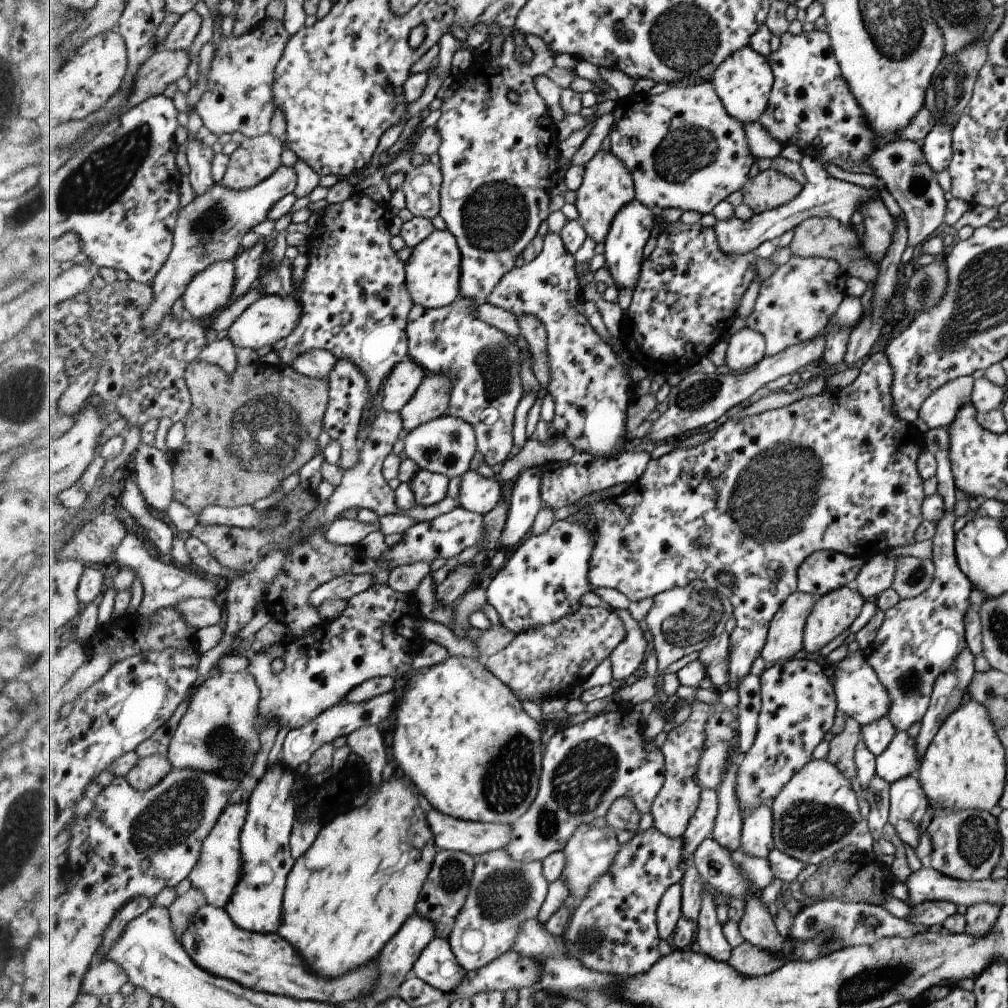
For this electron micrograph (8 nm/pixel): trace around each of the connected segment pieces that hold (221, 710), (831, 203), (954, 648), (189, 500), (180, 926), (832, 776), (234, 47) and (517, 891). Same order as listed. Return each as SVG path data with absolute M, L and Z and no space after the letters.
M217 670L190 699L189 710L181 719L168 752L173 768L217 772L227 780L241 780L243 776L253 775L255 756L261 752L257 718L262 689L255 675L248 670Z
M804 154L801 162L807 174L807 186L804 186L802 194L797 199L792 200L785 206L755 215L751 220L744 221L736 216L728 220L718 220L714 229L718 236L719 248L725 254L735 254L735 256L745 256L750 252L755 252L763 242L767 240L775 243L779 236L785 232L796 229L809 217L834 218L841 224L849 223L849 218L853 212L863 208L863 204L869 198L879 199L879 191L876 188L865 188L855 184L835 179L828 175L823 168L823 164L817 158L811 158Z
M945 426L928 429L923 434L924 448L936 462L936 493L943 502L943 516L934 524L932 554L933 580L929 586L913 598L898 600L884 612L881 625L870 646L863 651L865 662L879 679L889 698L887 718L896 732L906 731L919 722L929 704L931 686L935 678L947 672L957 654L966 648L963 636L963 616L969 610L971 584L959 570L955 560L954 533L951 529L956 519L953 514L955 490L949 460L949 432Z
M195 359L191 362L190 368L187 368L186 381L190 388L193 398L193 408L185 420L187 440L185 444L175 454L175 460L172 463L174 468L174 500L187 504L196 517L203 512L207 506L221 505L224 507L240 507L243 505L254 506L259 500L267 498L272 492L283 484L283 481L291 474L299 472L305 464L309 463L319 450L319 436L323 434L323 422L325 412L330 400L330 384L328 379L309 378L299 374L293 366L281 365L275 366L263 360L255 361L253 364L237 365L234 373L229 376L223 368L216 364L209 364L205 360Z
M191 886L185 894L179 896L170 906L173 928L179 942L182 942L187 927L191 926L191 918L200 908L207 905L209 905L207 896L201 890L197 890L195 886Z
M827 759L810 760L803 770L773 801L775 815L774 837L776 848L804 862L818 865L845 846L855 846L856 852L871 854L873 842L867 822L859 816L855 794L847 779L831 766Z
M267 17L261 26L256 26L251 32L221 38L207 72L206 90L194 108L210 132L220 135L231 134L236 130L246 138L257 138L269 132L275 112L275 68L282 60L291 37L281 20Z
M506 849L481 855L475 866L467 902L448 939L459 964L467 971L479 970L513 951L519 928L527 920L538 918L549 894L550 883L544 874L543 861L519 862L513 860Z

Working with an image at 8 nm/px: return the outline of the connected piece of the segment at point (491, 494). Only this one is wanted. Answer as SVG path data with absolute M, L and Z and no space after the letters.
M467 470L462 476L460 506L485 515L503 500L503 483L497 477L483 476L478 470Z

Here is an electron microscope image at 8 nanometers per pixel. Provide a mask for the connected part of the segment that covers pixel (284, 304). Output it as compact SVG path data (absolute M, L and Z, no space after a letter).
M265 295L261 300L254 302L228 329L228 338L235 348L251 348L259 350L263 346L275 346L283 338L291 336L299 326L303 316L303 304L299 298L292 296Z

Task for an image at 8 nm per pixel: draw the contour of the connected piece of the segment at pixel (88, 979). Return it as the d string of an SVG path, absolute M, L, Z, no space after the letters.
M105 960L94 963L87 971L82 982L82 992L95 996L113 996L117 994L127 982L130 976L127 970L115 960Z

